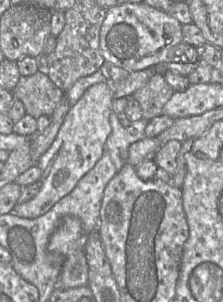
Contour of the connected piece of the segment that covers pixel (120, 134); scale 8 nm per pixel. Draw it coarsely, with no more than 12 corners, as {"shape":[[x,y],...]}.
{"shape":[[111,113],[105,143],[116,173],[127,163],[130,145],[145,138],[141,118],[128,127]]}

